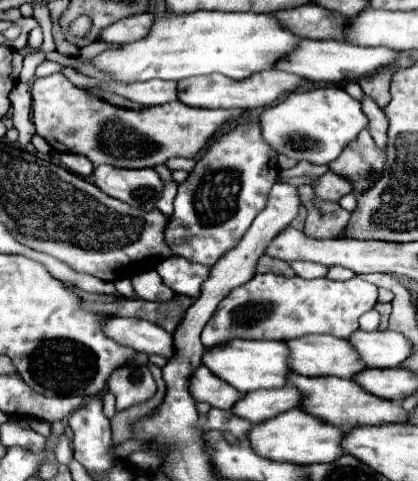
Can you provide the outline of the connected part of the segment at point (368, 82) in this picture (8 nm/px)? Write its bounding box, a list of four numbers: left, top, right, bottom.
[359,70,393,108]

